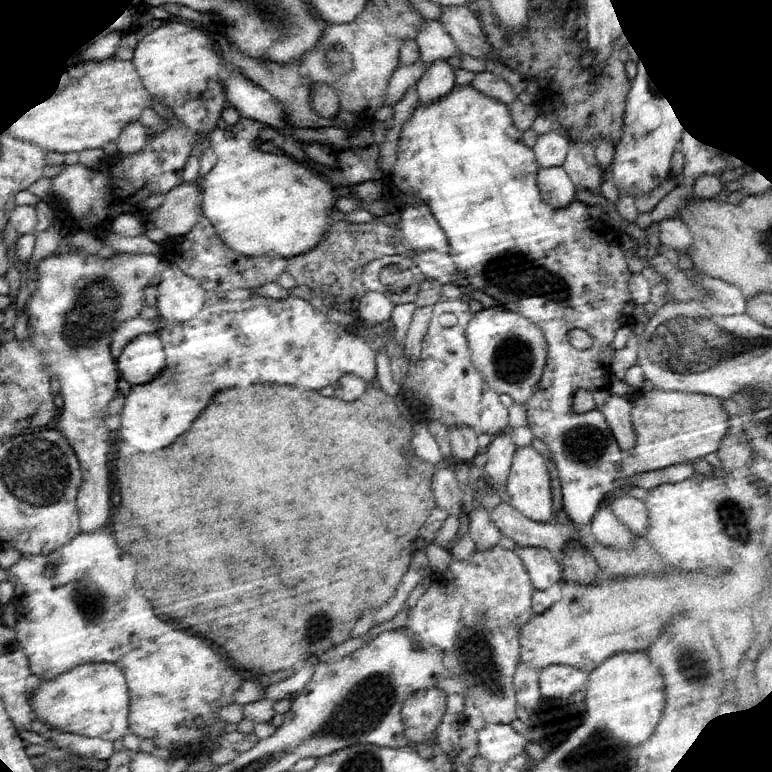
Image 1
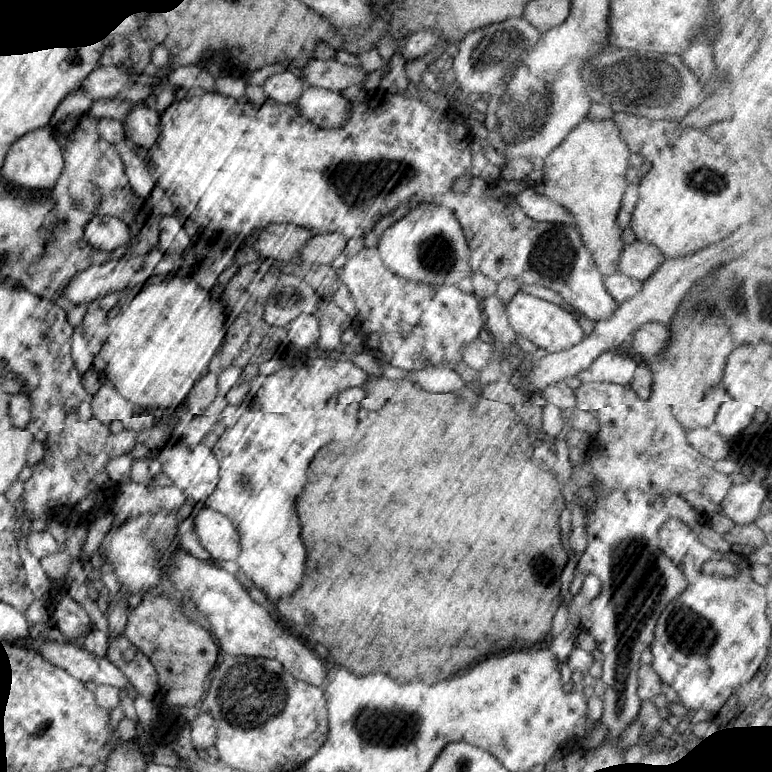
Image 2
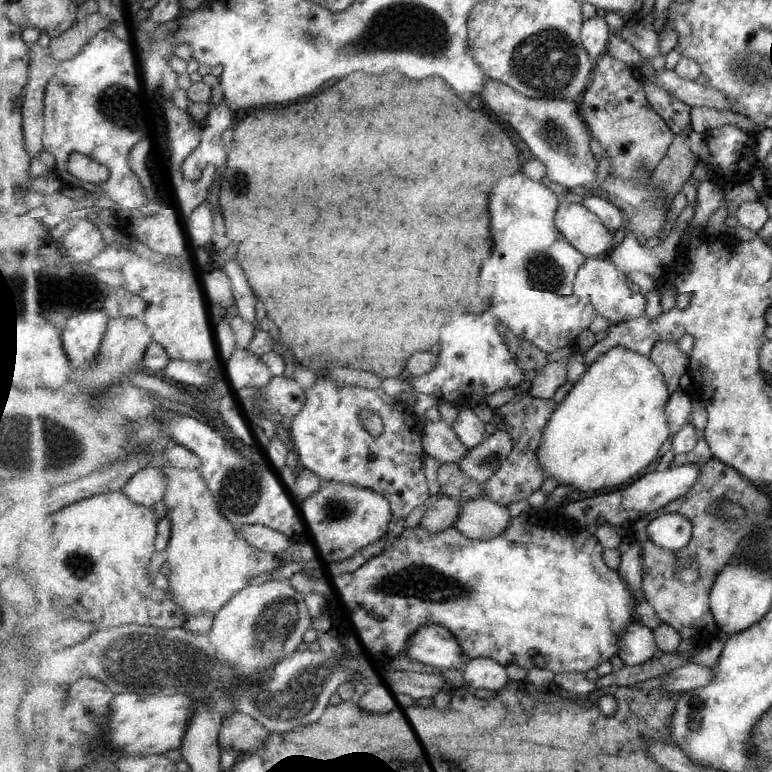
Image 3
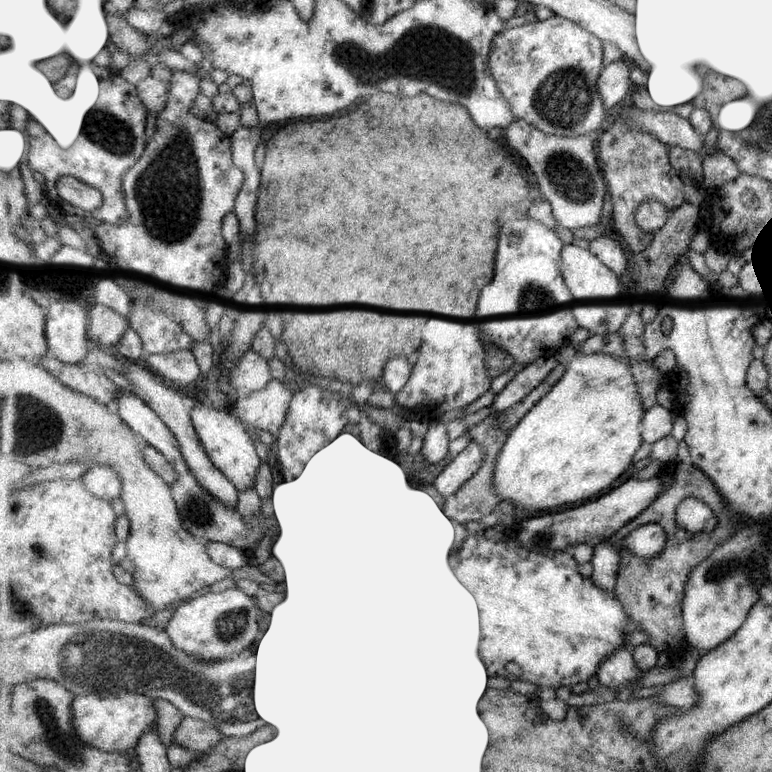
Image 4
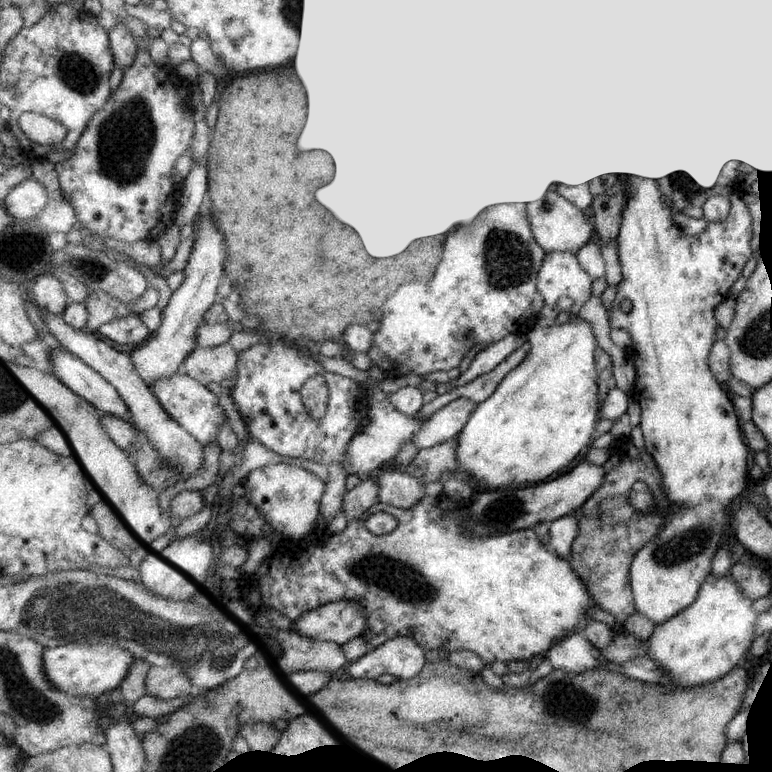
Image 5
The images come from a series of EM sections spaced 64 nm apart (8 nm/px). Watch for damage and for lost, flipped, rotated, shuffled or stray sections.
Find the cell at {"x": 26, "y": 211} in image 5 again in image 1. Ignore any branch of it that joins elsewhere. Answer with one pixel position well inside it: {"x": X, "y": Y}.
{"x": 501, "y": 741}

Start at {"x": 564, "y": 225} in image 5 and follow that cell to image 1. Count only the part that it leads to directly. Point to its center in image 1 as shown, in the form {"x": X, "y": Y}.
{"x": 140, "y": 360}

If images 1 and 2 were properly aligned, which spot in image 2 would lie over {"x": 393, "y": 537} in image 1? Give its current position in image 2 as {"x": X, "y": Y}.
{"x": 521, "y": 459}

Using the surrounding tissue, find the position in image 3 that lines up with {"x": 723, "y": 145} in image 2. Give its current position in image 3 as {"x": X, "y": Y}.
{"x": 63, "y": 597}

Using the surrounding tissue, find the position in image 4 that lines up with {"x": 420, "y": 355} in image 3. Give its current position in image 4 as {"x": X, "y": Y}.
{"x": 399, "y": 364}

